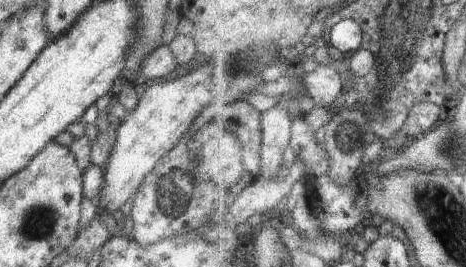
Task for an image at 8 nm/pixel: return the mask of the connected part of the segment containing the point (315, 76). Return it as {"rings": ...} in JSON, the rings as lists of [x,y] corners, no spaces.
{"rings":[[[335,60],[328,65],[319,65],[313,73],[307,74],[307,87],[316,106],[331,110],[331,105],[343,95],[345,88],[344,78],[337,69]]]}

